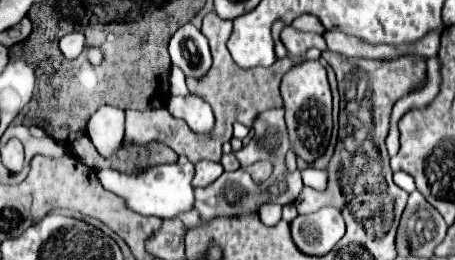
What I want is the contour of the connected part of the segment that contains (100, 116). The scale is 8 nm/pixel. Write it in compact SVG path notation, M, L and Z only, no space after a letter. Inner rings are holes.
M100 107L88 123L88 135L94 147L104 155L112 157L122 147L124 135L124 111L118 107Z

